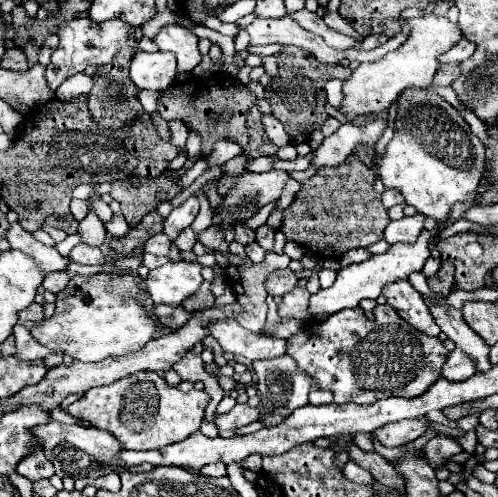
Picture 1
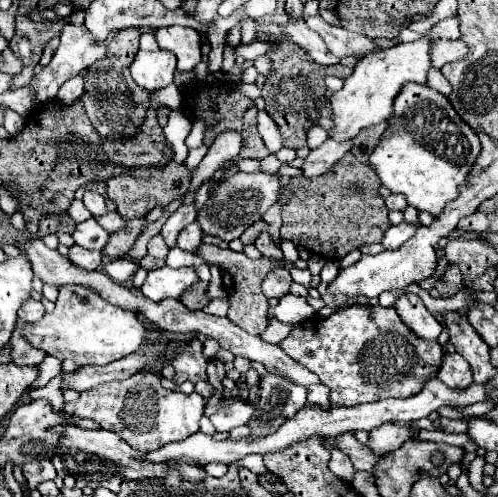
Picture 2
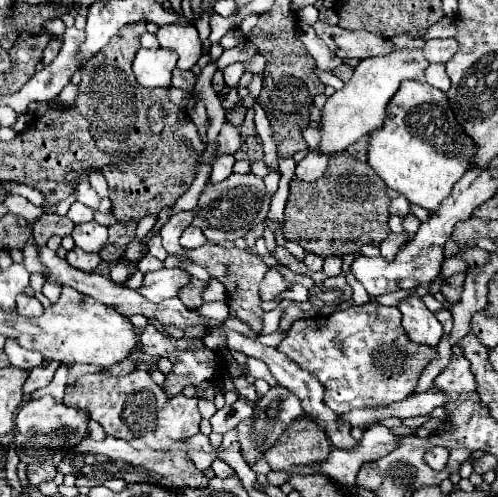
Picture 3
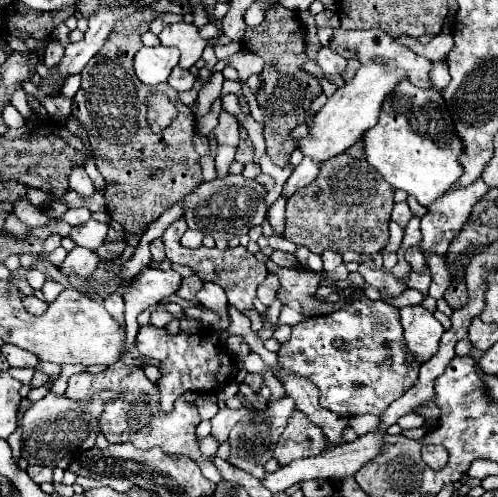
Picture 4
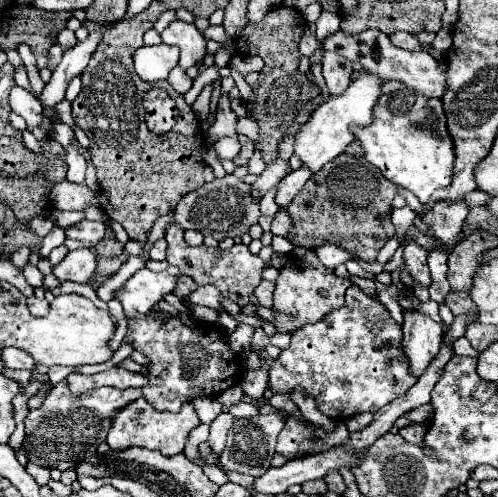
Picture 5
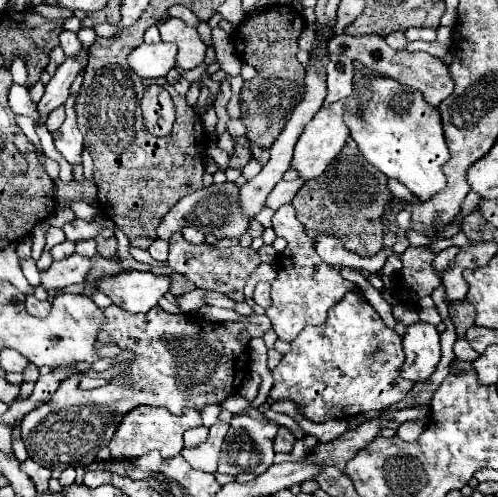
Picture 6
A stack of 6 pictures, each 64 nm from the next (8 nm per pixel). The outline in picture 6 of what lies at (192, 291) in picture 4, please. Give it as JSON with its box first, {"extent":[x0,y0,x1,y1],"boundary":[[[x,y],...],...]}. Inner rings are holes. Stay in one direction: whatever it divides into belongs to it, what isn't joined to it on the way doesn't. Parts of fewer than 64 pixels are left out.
{"extent":[168,272,196,296],"boundary":[[[170,272],[168,278],[170,278],[170,292],[172,292],[174,296],[182,296],[182,294],[192,292],[192,290],[196,288],[188,278],[184,278],[184,276],[176,274],[176,272]]]}

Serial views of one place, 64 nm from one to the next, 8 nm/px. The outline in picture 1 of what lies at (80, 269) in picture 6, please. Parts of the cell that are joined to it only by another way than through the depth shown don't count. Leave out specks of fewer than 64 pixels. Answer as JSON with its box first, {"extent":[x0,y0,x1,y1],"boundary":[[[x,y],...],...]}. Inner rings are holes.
{"extent":[70,244,106,266],"boundary":[[[86,244],[74,246],[72,252],[70,252],[70,260],[78,262],[78,264],[94,264],[94,266],[102,266],[106,262],[100,248],[92,248],[92,246],[86,246]]]}

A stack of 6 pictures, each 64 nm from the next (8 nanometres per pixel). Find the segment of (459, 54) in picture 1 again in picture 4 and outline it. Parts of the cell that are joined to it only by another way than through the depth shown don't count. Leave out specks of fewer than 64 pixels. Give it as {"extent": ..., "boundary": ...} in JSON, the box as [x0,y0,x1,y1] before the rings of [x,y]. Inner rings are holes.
{"extent":[402,34,454,62],"boundary":[[[438,34],[438,36],[434,36],[434,40],[430,40],[428,44],[420,44],[416,38],[412,38],[412,36],[408,38],[408,36],[406,36],[406,38],[402,40],[402,44],[404,44],[406,48],[410,48],[412,52],[426,56],[426,58],[432,60],[432,62],[438,62],[438,60],[444,60],[444,58],[446,58],[448,50],[452,50],[454,40],[452,40],[450,34]]]}

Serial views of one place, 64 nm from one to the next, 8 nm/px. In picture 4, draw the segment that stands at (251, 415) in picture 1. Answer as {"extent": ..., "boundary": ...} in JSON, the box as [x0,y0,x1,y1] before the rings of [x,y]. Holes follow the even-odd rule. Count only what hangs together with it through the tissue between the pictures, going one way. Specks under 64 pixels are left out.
{"extent":[212,408,248,444],"boundary":[[[230,408],[220,410],[220,412],[212,418],[212,436],[214,436],[214,440],[218,440],[220,444],[226,442],[228,432],[232,430],[232,426],[234,426],[244,414],[248,414],[248,412],[246,412],[246,410],[230,410]]]}

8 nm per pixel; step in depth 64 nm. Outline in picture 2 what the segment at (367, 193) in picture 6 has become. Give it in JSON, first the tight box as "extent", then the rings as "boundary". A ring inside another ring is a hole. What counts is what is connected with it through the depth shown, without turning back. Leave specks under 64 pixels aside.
{"extent":[280,152,390,260],"boundary":[[[346,152],[326,174],[318,178],[312,180],[303,176],[290,178],[290,186],[292,198],[282,208],[282,230],[280,230],[280,234],[286,240],[292,240],[296,246],[304,246],[306,250],[330,260],[340,260],[348,252],[364,244],[382,242],[384,232],[390,226],[390,220],[384,198],[378,192],[380,178],[372,170],[372,166],[358,162],[352,152]]]}

